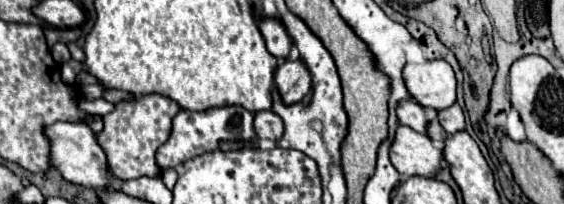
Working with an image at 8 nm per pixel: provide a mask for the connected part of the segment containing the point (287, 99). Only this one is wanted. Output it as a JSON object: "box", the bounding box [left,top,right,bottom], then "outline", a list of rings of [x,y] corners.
{"box":[275,59,311,105],"outline":[[[301,59],[283,61],[275,71],[275,85],[285,105],[301,101],[311,91],[311,73]]]}

